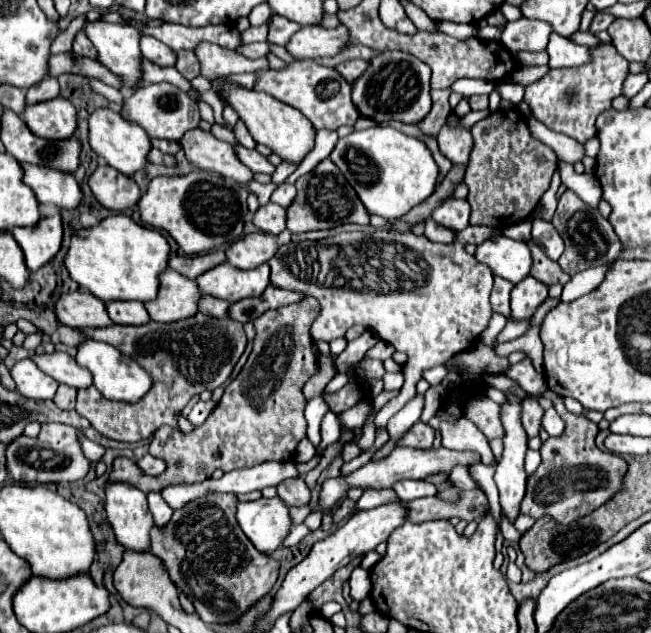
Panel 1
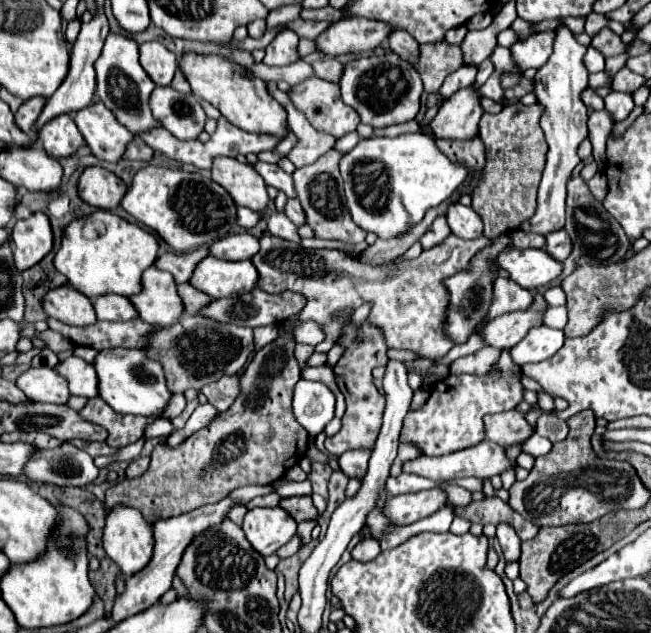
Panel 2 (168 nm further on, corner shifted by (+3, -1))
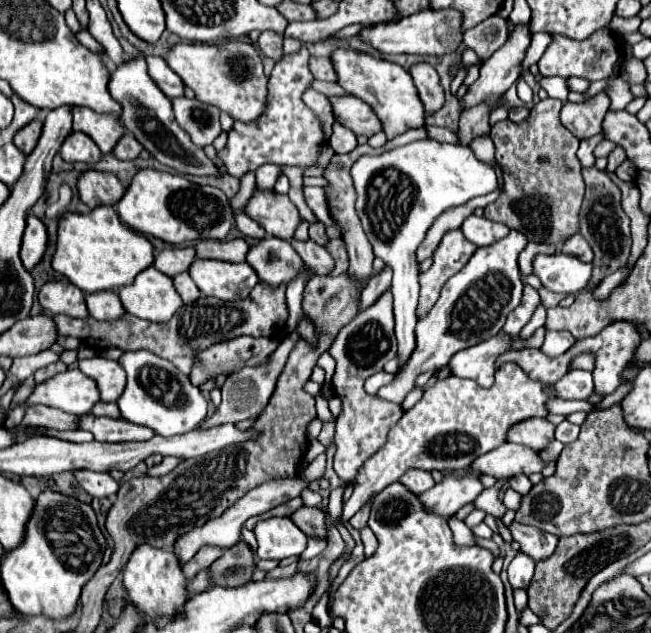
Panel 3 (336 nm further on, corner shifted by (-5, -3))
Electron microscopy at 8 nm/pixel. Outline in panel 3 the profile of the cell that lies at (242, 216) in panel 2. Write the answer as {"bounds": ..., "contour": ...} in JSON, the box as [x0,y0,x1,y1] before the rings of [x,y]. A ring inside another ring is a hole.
{"bounds":[235,213,265,239],"contour":[[[245,213],[237,215],[235,217],[235,223],[237,223],[237,229],[245,237],[249,237],[249,239],[263,239],[265,237],[265,229],[257,221],[253,221],[249,215],[245,215]]]}

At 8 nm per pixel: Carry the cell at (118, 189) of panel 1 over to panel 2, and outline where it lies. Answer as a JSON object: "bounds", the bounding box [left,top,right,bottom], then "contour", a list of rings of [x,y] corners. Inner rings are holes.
{"bounds":[79,167,127,209],"contour":[[[87,167],[79,177],[79,197],[99,209],[113,209],[127,193],[127,185],[103,167]]]}

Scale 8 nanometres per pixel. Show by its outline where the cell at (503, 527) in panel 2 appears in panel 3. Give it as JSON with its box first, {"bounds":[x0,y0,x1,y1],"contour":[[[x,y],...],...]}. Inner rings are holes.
{"bounds":[509,553,535,589],"contour":[[[517,553],[517,557],[511,561],[509,565],[509,583],[513,589],[527,589],[531,579],[533,579],[533,571],[535,571],[535,563],[529,561],[529,557],[525,557],[525,553]]]}

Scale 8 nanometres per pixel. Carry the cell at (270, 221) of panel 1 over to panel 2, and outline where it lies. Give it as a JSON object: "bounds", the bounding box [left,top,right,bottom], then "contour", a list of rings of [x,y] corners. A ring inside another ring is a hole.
{"bounds":[267,213,299,241],"contour":[[[273,213],[267,219],[267,229],[271,235],[281,237],[281,239],[289,239],[289,241],[299,241],[297,235],[297,227],[293,225],[293,221],[289,221],[283,213]]]}

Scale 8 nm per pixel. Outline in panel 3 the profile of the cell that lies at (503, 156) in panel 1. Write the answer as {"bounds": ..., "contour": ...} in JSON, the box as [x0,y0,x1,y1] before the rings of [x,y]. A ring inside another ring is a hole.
{"bounds":[485,97,585,245],"contour":[[[547,97],[533,105],[529,121],[499,121],[491,127],[505,187],[499,199],[485,207],[485,217],[521,231],[533,243],[559,245],[579,231],[579,207],[585,195],[581,163],[575,155],[579,139],[561,125],[561,107],[559,99]]]}

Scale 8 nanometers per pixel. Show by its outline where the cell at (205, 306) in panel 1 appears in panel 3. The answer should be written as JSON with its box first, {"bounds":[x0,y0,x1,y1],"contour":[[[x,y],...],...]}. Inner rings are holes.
{"bounds":[173,273,199,303],"contour":[[[179,273],[177,277],[173,277],[173,285],[185,303],[199,299],[199,289],[193,285],[193,281],[187,273]]]}

